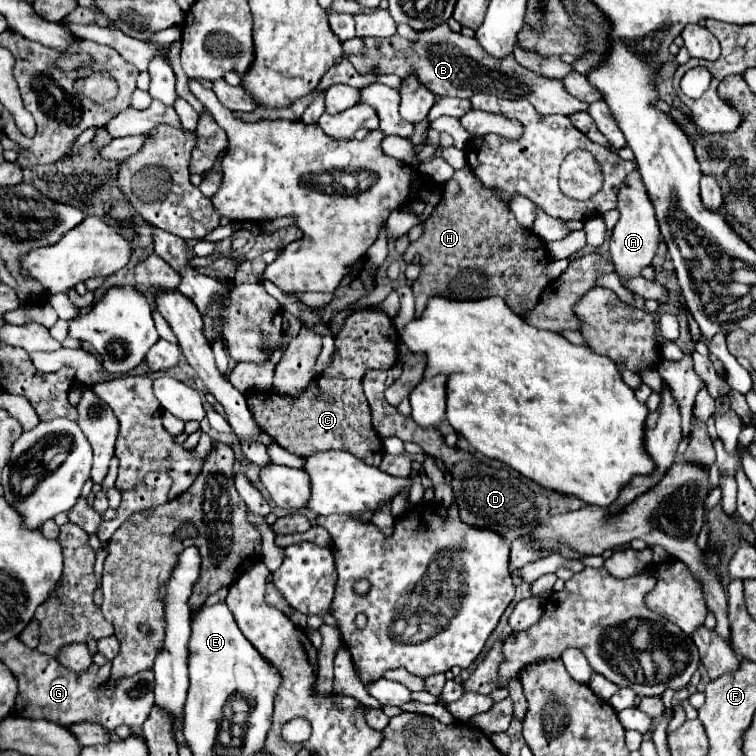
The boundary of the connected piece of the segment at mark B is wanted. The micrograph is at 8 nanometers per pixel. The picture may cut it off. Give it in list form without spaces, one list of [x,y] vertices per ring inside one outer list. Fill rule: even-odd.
[[[438,24],[430,30],[418,32],[418,40],[414,44],[396,34],[388,38],[364,40],[364,52],[360,56],[350,56],[350,62],[358,74],[396,74],[400,78],[416,74],[416,78],[438,96],[470,98],[472,94],[478,92],[490,92],[502,98],[514,100],[524,98],[542,116],[546,114],[568,116],[588,108],[586,102],[568,94],[560,80],[548,80],[544,76],[534,74],[532,70],[520,66],[514,56],[508,56],[506,60],[494,60],[494,56],[486,56],[476,38],[466,38],[460,32],[452,32],[448,24]]]

